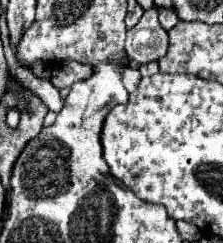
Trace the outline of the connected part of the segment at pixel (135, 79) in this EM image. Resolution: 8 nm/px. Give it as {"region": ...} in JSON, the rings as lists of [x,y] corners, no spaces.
{"region":[[[126,69],[124,71],[124,87],[126,87],[126,91],[134,91],[138,87],[138,83],[140,83],[138,69]]]}

